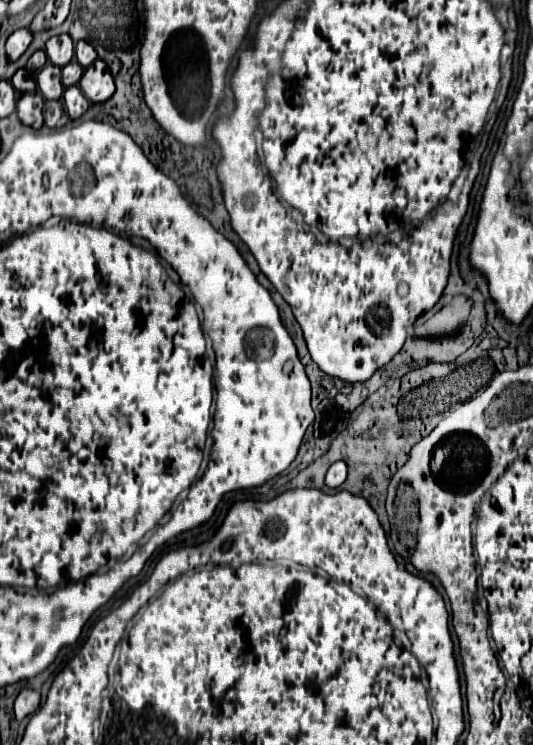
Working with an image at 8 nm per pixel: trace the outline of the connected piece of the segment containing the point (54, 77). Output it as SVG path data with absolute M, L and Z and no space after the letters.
M46 62L38 74L38 88L46 100L58 100L64 94L64 86L60 82L60 68L52 62Z

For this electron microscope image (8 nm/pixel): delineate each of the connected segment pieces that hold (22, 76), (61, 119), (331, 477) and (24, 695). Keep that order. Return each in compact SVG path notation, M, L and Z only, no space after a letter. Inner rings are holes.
M20 68L12 77L11 84L13 88L21 93L35 91L36 82L27 77L27 71L25 68Z
M46 102L44 108L44 124L48 128L62 128L70 122L66 110L60 106L60 102Z
M334 462L330 468L328 468L328 474L326 474L326 486L328 488L340 488L346 480L346 462Z
M24 688L18 698L14 700L14 714L16 714L16 720L22 720L26 718L28 714L34 714L40 706L40 692L34 692L30 688Z

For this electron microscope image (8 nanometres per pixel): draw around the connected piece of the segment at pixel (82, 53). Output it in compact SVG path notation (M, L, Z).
M80 40L80 42L76 44L74 54L76 54L76 60L80 62L80 66L84 66L84 68L88 68L88 66L96 60L94 48L92 48L88 42L84 42L84 40Z

